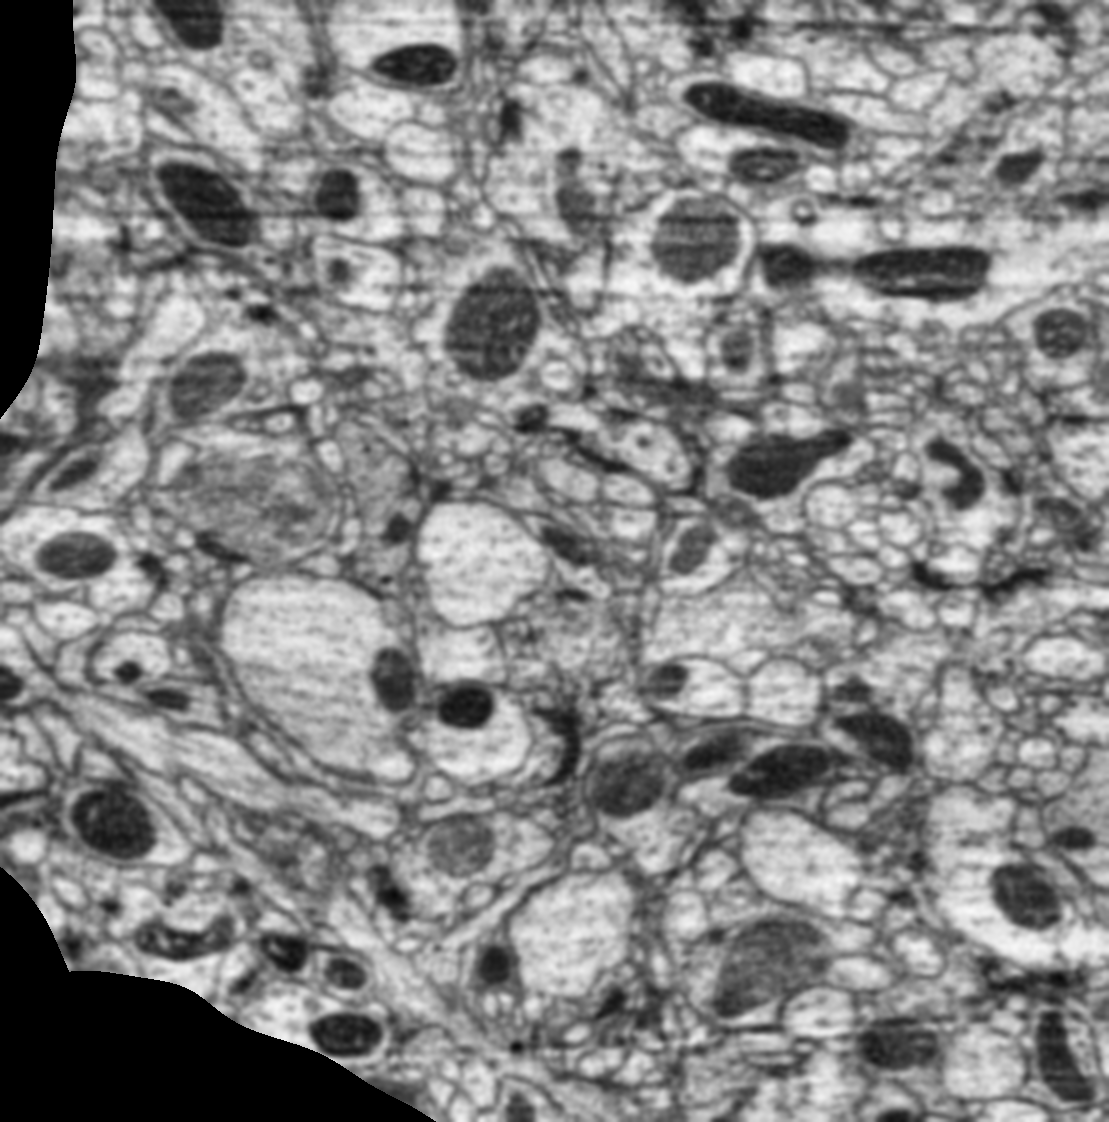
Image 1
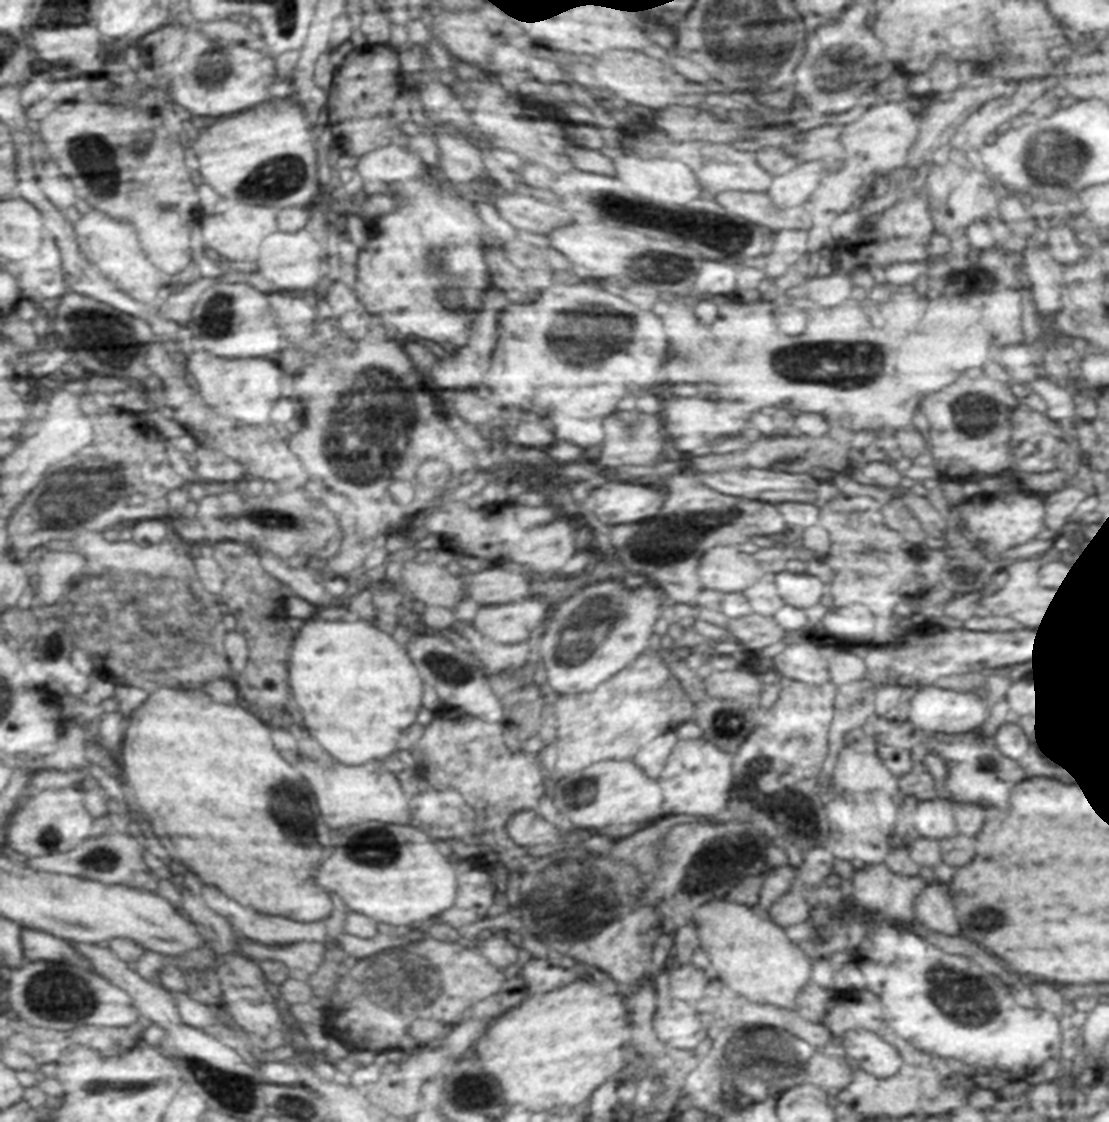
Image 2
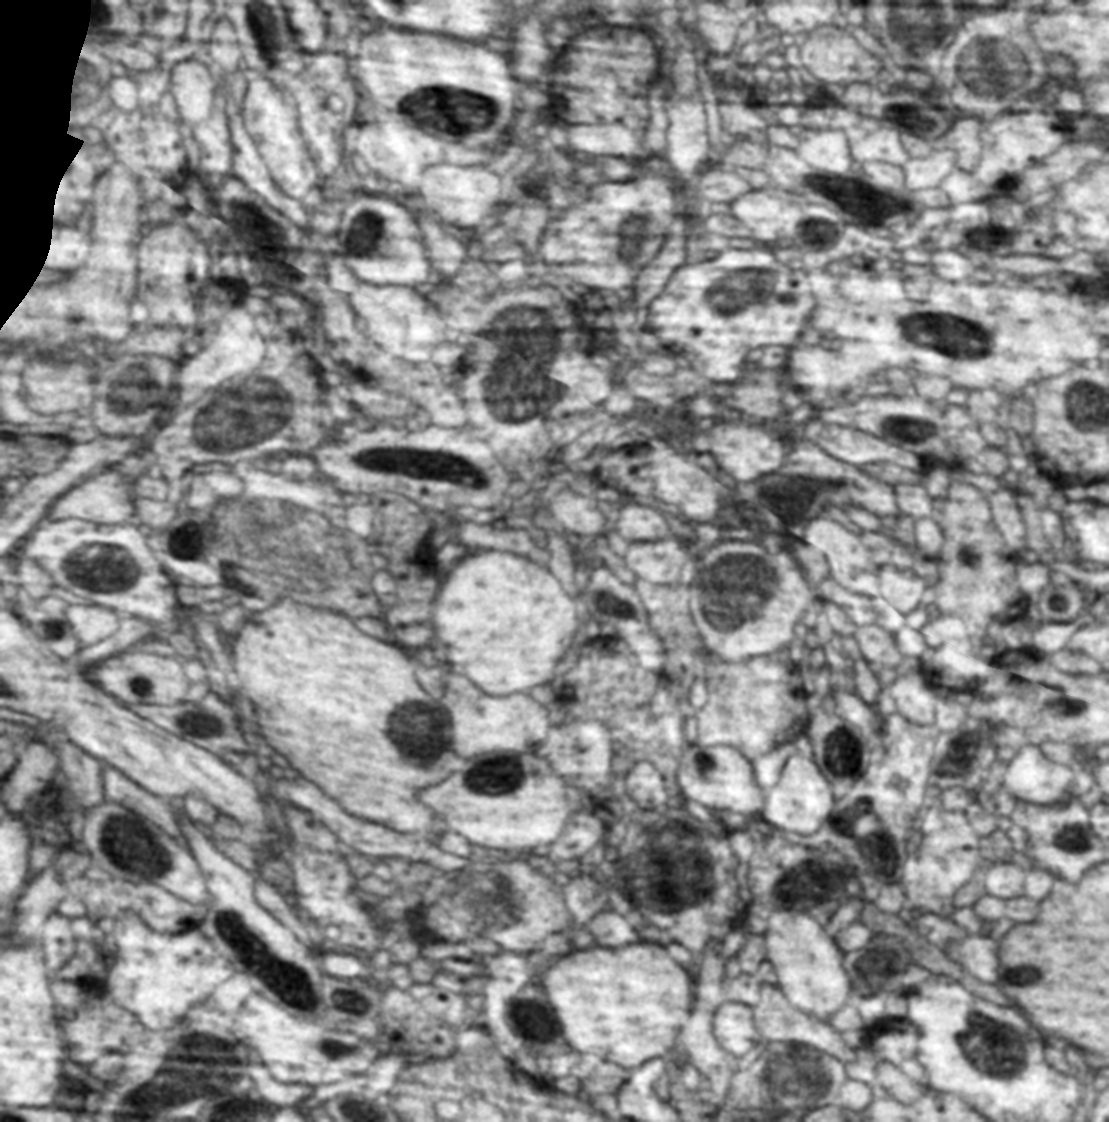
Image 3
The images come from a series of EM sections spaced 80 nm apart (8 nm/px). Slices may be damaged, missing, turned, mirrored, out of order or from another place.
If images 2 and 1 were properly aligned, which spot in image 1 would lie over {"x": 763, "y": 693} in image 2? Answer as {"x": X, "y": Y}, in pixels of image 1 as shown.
{"x": 862, "y": 629}

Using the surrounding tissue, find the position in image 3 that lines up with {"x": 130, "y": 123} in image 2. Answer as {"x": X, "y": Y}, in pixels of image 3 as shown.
{"x": 302, "y": 1}

